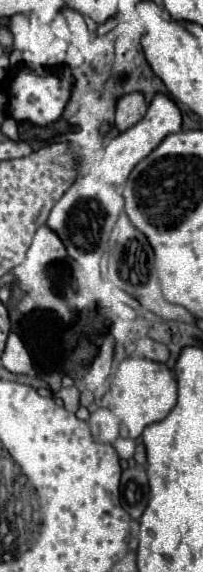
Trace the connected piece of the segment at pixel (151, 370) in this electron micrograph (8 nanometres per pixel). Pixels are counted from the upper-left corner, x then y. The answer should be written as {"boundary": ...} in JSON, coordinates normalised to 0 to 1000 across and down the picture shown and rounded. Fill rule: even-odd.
{"boundary":[[[626,626],[586,636],[547,661],[557,689],[557,724],[596,741],[626,745],[635,766],[695,762],[704,748],[803,734],[872,703],[872,668],[813,636],[724,629],[724,626]]]}

